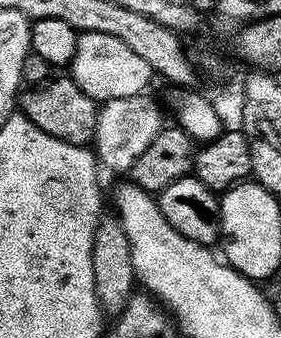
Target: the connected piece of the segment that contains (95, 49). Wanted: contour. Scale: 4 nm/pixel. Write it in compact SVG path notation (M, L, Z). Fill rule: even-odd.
M79 33L77 51L69 66L71 80L81 87L85 95L89 95L96 103L109 99L125 99L125 95L137 95L144 92L147 84L153 80L149 63L135 54L121 39L113 39L113 35L100 33Z

